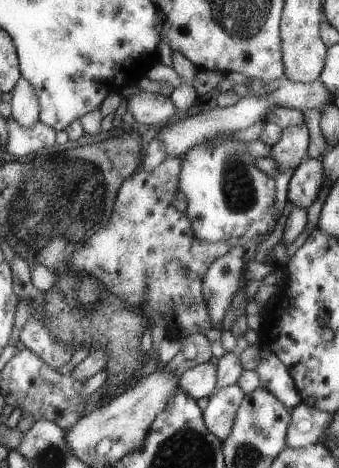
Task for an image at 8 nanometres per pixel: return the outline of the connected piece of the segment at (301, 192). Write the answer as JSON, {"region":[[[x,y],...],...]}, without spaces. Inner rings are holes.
{"region":[[[306,157],[293,170],[287,184],[287,200],[294,207],[306,209],[316,200],[323,185],[323,165],[318,159]]]}

